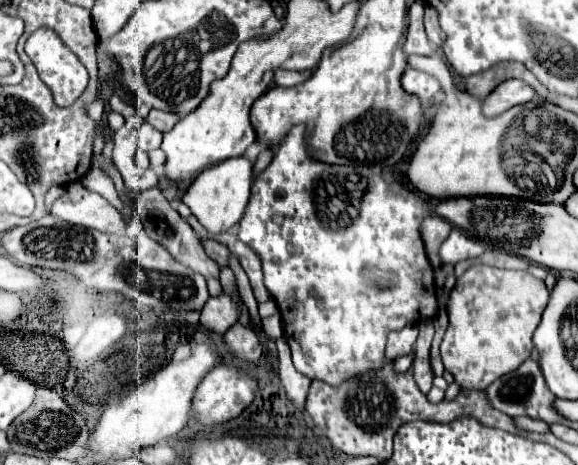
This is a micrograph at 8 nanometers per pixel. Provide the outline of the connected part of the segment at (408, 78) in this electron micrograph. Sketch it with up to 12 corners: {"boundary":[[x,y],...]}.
{"boundary":[[407,67],[401,85],[421,101],[439,99],[439,81]]}

